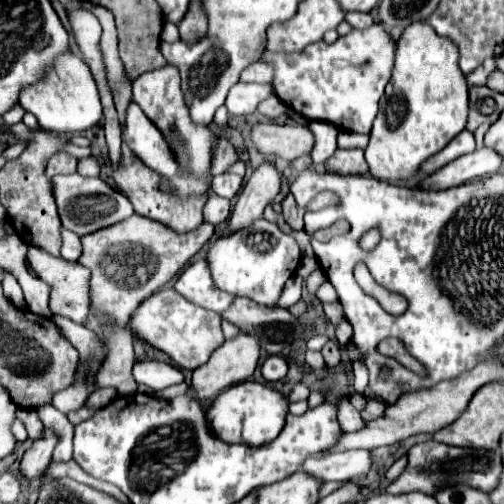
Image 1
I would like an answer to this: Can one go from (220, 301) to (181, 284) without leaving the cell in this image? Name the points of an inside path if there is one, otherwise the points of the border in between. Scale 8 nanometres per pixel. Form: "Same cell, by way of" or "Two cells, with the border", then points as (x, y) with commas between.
Same cell, by way of (200, 296)

